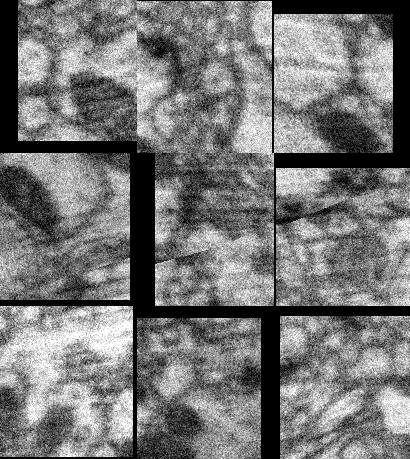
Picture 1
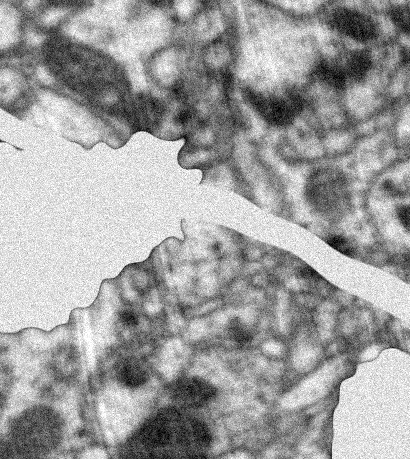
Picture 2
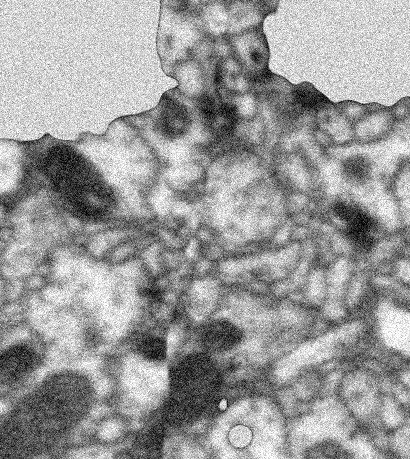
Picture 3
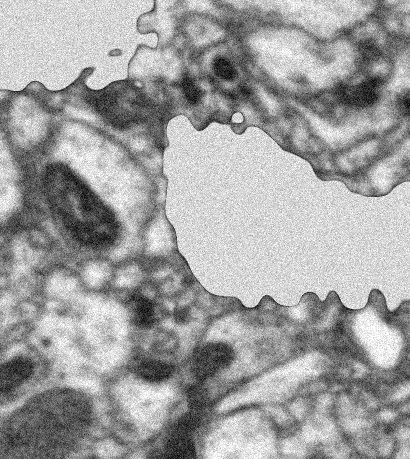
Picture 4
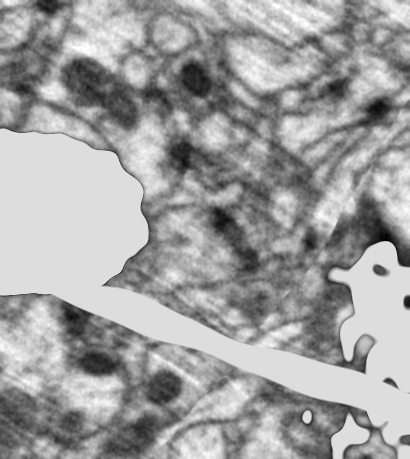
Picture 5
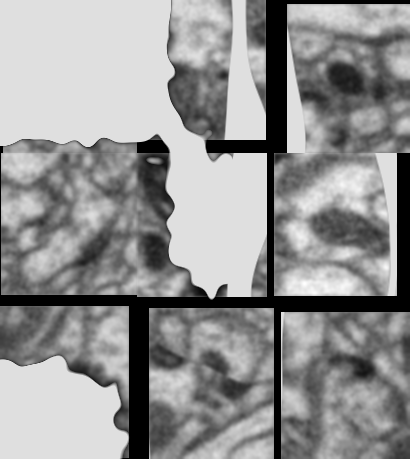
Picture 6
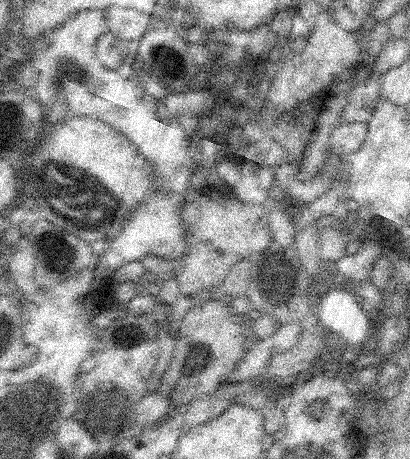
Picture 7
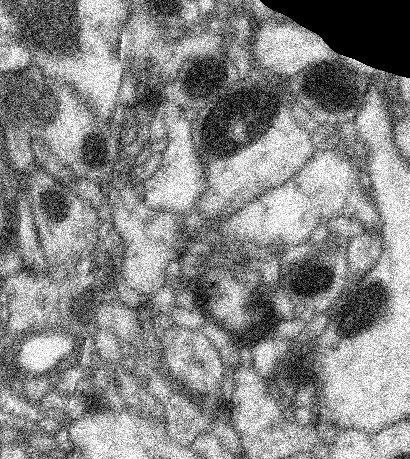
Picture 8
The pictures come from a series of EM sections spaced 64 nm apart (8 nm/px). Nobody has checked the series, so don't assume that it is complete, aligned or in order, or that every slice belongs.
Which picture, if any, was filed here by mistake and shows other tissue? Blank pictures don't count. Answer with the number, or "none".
none

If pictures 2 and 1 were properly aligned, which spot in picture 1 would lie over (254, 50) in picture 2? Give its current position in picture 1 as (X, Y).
(256, 127)

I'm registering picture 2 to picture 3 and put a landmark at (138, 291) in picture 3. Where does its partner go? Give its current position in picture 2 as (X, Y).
(110, 315)

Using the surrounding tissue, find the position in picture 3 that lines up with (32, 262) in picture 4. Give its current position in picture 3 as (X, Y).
(33, 234)

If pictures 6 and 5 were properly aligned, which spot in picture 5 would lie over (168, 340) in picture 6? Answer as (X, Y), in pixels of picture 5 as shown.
(124, 358)

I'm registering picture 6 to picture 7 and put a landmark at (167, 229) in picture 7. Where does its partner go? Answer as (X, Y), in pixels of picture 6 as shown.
(303, 399)

